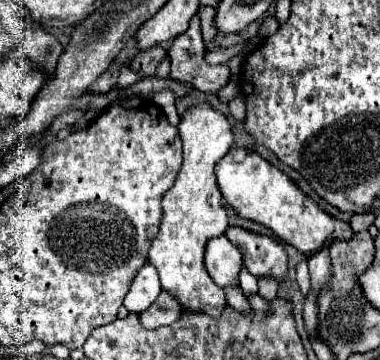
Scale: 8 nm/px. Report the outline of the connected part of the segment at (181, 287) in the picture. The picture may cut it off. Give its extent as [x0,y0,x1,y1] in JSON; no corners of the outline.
[149,103,233,317]

